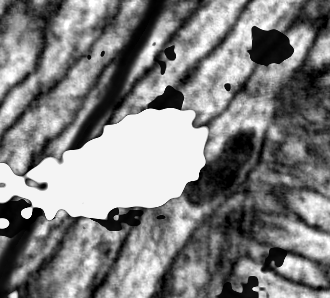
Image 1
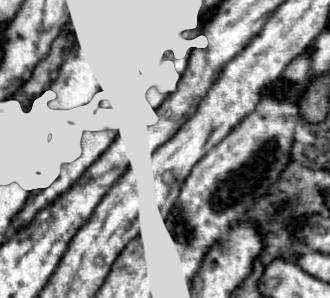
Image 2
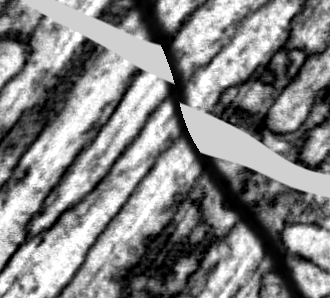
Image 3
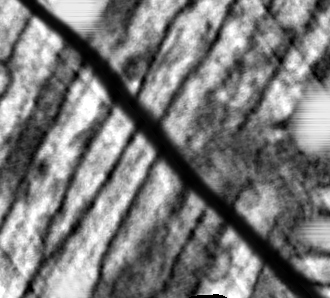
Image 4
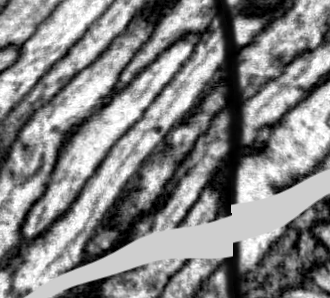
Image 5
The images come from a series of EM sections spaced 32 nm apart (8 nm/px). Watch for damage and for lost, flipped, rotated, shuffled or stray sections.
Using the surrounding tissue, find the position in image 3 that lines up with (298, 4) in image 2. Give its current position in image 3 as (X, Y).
(264, 16)

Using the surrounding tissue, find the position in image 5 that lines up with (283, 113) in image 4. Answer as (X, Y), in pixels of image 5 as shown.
(272, 113)

